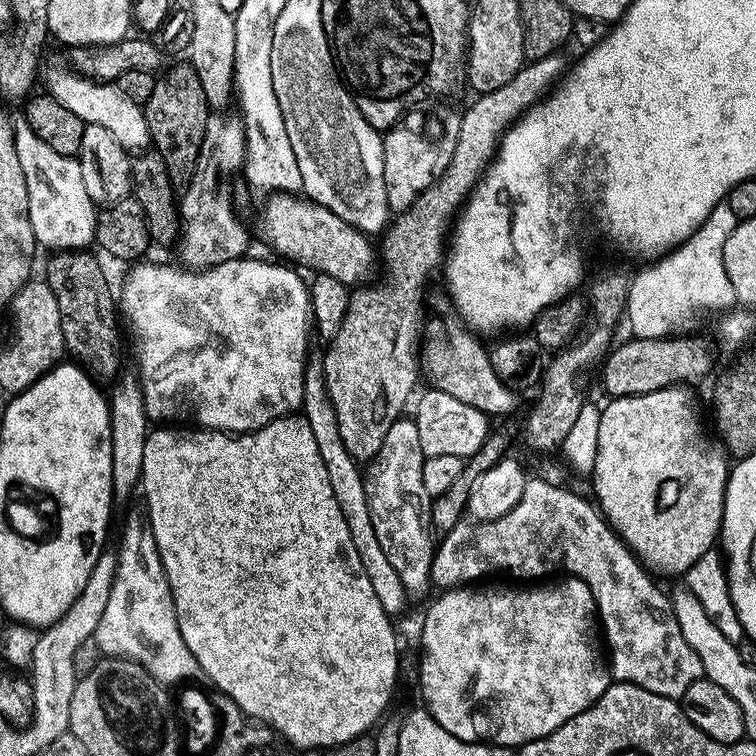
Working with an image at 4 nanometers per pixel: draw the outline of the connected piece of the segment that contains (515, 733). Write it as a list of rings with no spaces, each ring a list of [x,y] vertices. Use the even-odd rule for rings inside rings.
[[[575,578],[565,579],[563,582],[552,582],[549,588],[544,586],[514,586],[518,588],[484,588],[488,586],[465,586],[449,591],[432,609],[424,620],[424,657],[420,660],[420,688],[424,691],[426,710],[454,738],[467,744],[487,744],[497,748],[519,750],[530,742],[546,738],[554,734],[554,730],[562,730],[566,722],[578,718],[586,710],[590,710],[601,698],[607,694],[610,687],[610,672],[606,667],[606,660],[600,657],[598,640],[598,613],[596,599],[586,582]]]

